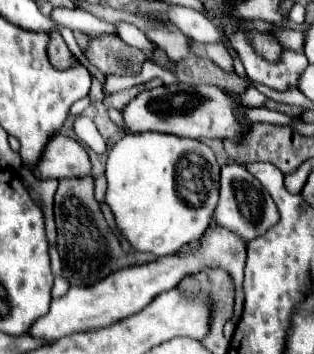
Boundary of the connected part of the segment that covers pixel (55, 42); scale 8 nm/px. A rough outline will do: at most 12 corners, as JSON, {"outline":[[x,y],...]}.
{"outline":[[57,28],[49,30],[49,62],[59,70],[79,62]]}

